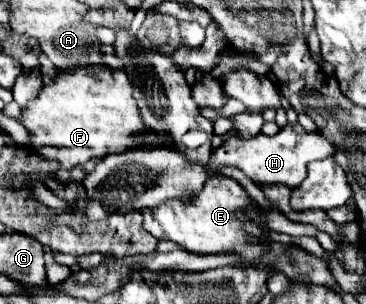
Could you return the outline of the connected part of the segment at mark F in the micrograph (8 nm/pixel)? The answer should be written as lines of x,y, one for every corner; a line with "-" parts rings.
82,65
70,73
60,73
54,81
44,85
38,99
22,109
20,123
30,129
30,143
34,147
56,147
58,153
46,157
56,159
66,169
112,153
126,153
138,147
138,139
148,135
148,127
144,125
134,99
132,79
124,69
102,65

